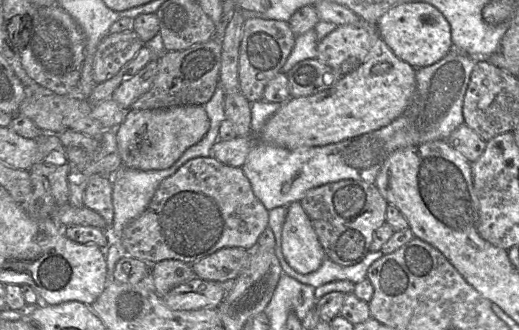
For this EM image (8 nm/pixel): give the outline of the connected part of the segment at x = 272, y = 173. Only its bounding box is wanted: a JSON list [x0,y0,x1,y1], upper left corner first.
[241,49,477,211]

